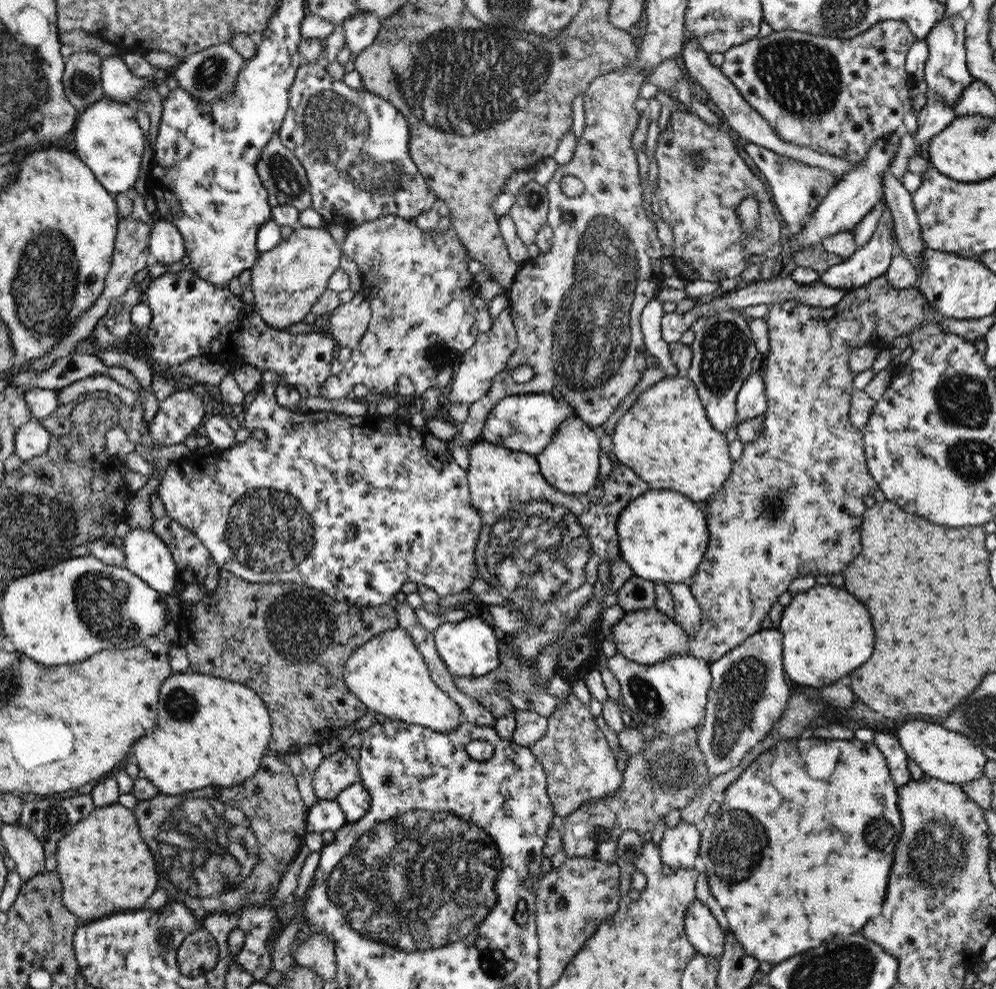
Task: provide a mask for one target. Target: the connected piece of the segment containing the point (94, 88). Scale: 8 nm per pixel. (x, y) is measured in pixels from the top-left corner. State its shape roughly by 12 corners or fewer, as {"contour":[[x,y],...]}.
{"contour":[[75,50],[64,92],[78,110],[108,98],[98,54]]}

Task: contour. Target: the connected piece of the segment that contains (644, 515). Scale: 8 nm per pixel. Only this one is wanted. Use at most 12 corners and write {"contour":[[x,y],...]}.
{"contour":[[650,489],[618,518],[620,555],[689,583],[710,534],[699,504]]}

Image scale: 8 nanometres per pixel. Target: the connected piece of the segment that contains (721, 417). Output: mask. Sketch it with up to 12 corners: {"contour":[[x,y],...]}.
{"contour":[[737,309],[698,317],[692,364],[706,415],[736,425],[758,351]]}

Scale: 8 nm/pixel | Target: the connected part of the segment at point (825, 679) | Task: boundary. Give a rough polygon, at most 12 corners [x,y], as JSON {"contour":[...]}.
{"contour":[[832,584],[794,595],[786,676],[821,689],[870,658],[864,604]]}

